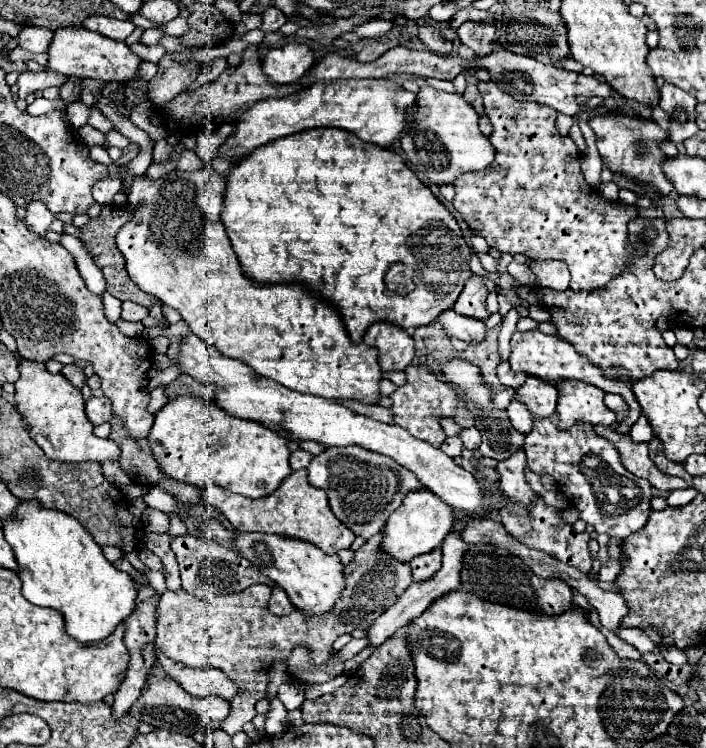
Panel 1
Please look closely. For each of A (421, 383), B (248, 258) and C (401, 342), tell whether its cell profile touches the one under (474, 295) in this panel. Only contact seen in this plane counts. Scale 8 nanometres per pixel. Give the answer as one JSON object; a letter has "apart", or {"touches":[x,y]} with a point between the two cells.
{"A":"apart","B":{"touches":[461,291]},"C":"apart"}

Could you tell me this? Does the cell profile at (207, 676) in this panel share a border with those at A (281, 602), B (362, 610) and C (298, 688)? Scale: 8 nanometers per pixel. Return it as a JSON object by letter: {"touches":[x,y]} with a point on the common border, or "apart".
{"A":"apart","B":{"touches":[197,667]},"C":"apart"}

